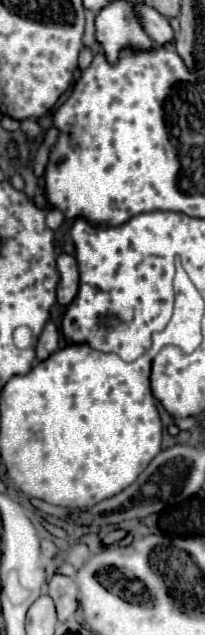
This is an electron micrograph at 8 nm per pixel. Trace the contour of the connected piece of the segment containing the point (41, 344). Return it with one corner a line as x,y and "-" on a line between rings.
48,322
38,338
38,346
36,346
36,360
42,362
44,358
48,358
52,352
56,352
58,348
58,330
54,326
54,322

